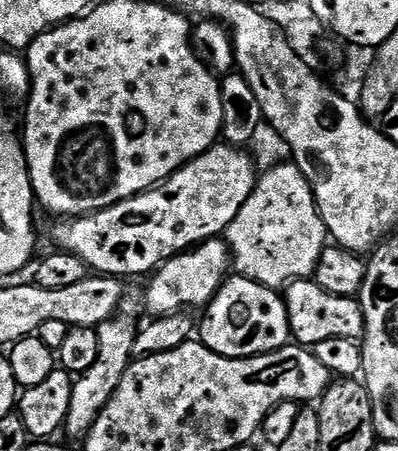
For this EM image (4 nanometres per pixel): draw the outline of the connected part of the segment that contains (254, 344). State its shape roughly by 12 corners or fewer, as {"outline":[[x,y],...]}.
{"outline":[[229,276],[203,307],[198,338],[223,358],[289,345],[284,299]]}

